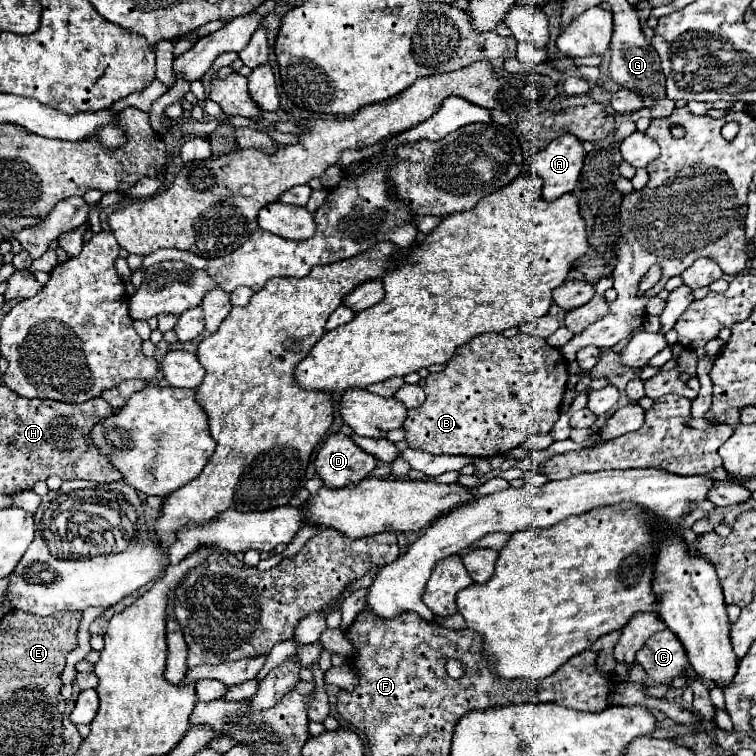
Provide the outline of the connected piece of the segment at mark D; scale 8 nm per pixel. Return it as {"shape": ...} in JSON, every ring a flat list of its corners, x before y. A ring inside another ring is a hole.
{"shape":[[336,432,328,436,318,450,314,466,324,486,346,488,368,478,368,474,376,468,376,458,352,444,344,432]]}

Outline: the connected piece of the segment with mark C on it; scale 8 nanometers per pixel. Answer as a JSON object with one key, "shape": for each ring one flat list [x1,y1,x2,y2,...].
{"shape":[[668,628,654,634,642,646,642,650,636,654,636,662,644,668,650,682,666,686,670,686,670,682,682,676,682,672,688,668,686,650]]}

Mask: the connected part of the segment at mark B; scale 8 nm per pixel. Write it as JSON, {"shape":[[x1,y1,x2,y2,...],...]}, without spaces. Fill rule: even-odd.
{"shape":[[480,334,474,336,470,342,466,342,462,348,458,348,456,356,452,360,446,362,446,368,438,374,430,374,426,378,424,390,426,390,426,400,422,406,408,410,408,418,404,422,404,430,406,430,406,442,412,450,420,450,420,452,428,452,428,454,462,454,462,456,472,456,472,458,492,458,492,456,500,456,510,452,512,448,518,448,528,436,538,436,538,434,548,434,550,428,554,426,554,422,560,416,560,402,562,396,566,392,566,382,568,382,568,360,564,360,564,356,560,354,560,350,552,348,544,338,534,338,534,336,526,336,526,334,516,334,514,338,504,338,502,334]]}

